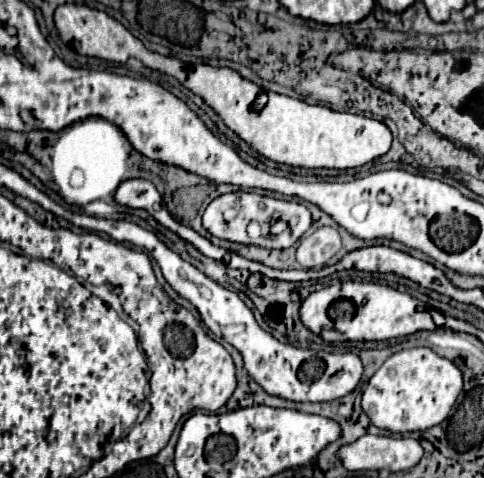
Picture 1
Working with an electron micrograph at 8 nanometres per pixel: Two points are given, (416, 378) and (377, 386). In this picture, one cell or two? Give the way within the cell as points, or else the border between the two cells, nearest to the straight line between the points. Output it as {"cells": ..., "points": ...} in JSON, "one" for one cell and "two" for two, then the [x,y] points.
{"cells":"one","points":[[395,379]]}

